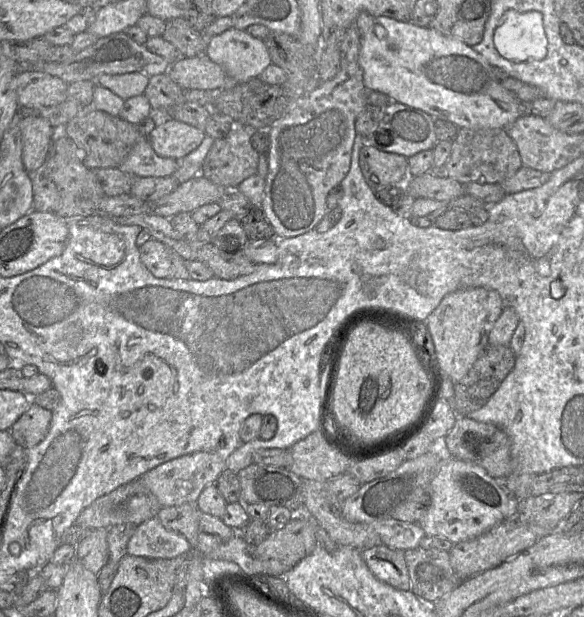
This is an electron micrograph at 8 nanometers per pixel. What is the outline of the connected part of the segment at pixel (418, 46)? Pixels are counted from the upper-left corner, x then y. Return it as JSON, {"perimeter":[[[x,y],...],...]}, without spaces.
{"perimeter":[[[386,16],[374,18],[374,24],[361,38],[359,65],[363,71],[363,81],[367,91],[376,91],[387,95],[392,102],[399,102],[415,109],[422,110],[434,119],[450,121],[458,128],[468,129],[507,129],[515,120],[524,114],[524,103],[512,92],[505,89],[492,73],[492,65],[472,47],[461,40],[441,34],[431,27],[418,27],[409,21],[398,21]]]}

